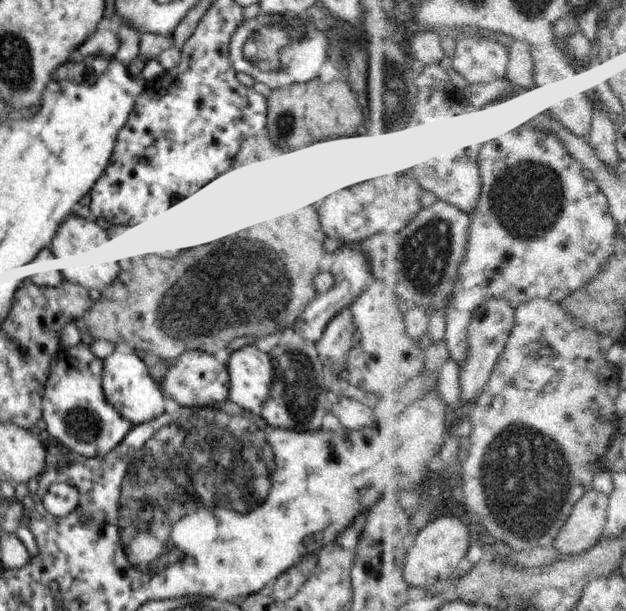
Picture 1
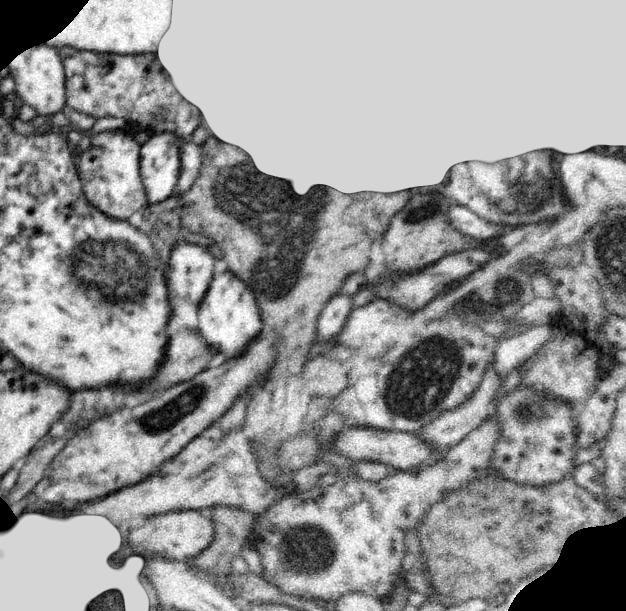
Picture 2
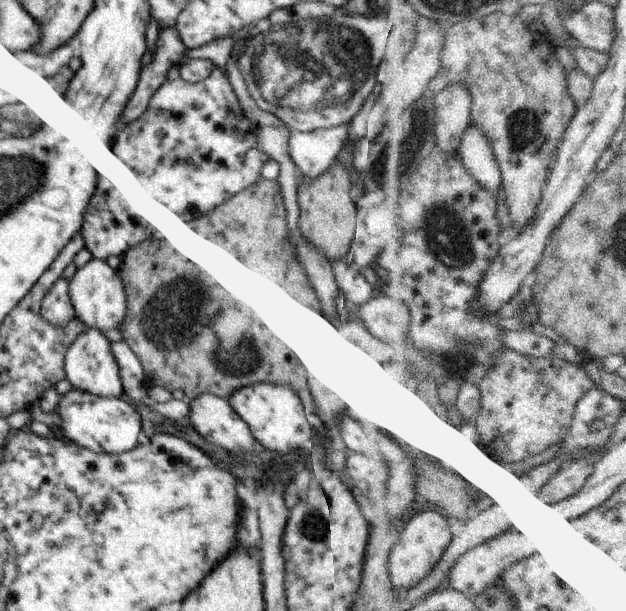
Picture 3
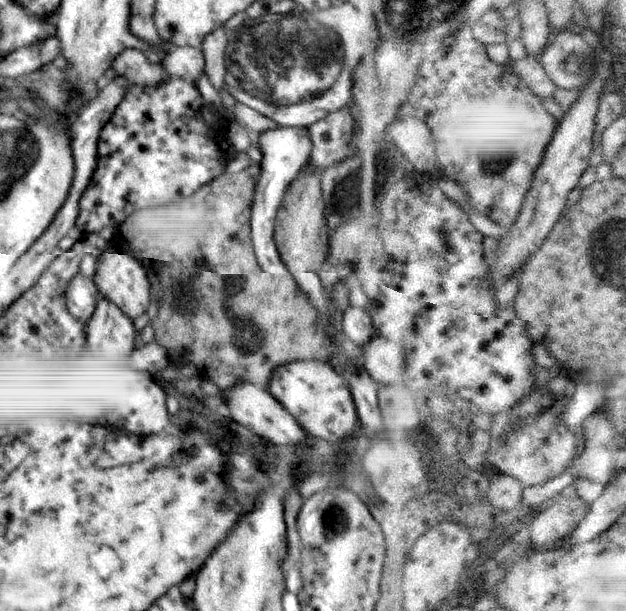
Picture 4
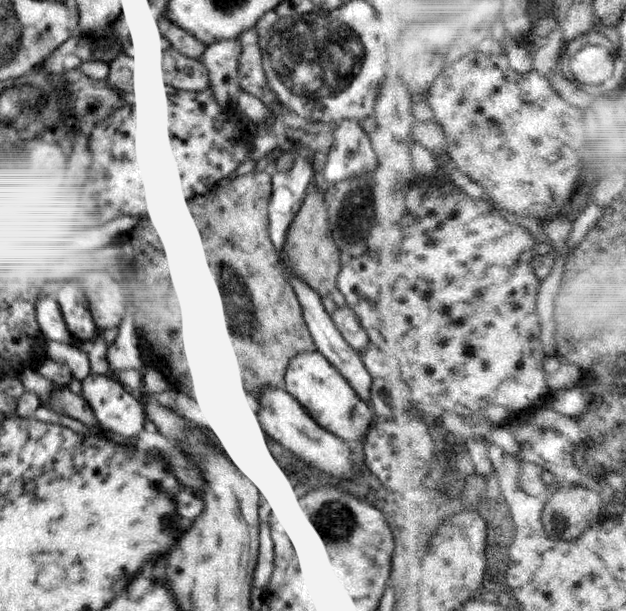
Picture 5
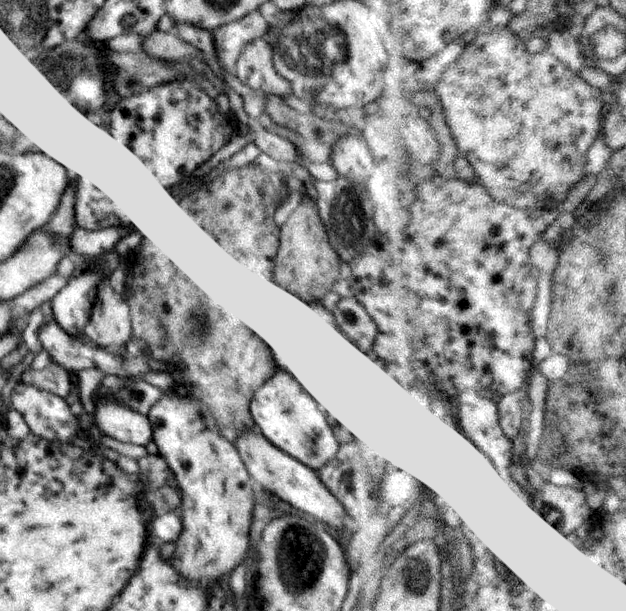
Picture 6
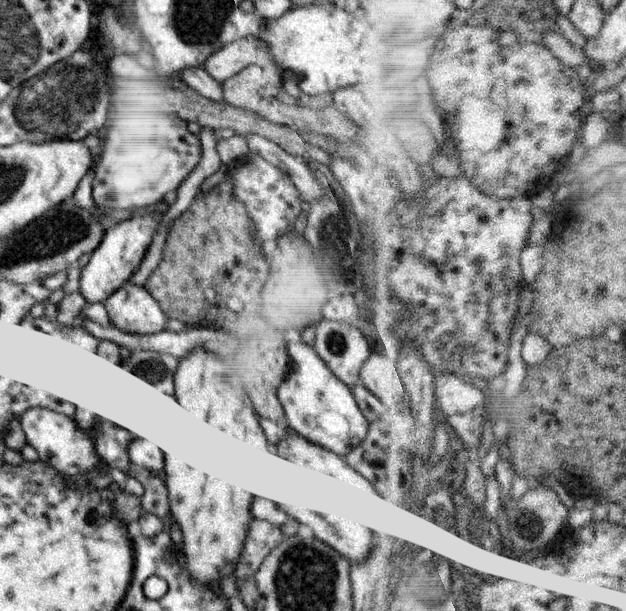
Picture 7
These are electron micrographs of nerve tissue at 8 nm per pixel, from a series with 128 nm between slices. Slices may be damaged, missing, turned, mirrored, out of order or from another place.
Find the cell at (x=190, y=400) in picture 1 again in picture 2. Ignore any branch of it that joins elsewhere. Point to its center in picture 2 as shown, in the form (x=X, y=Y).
(x=189, y=273)

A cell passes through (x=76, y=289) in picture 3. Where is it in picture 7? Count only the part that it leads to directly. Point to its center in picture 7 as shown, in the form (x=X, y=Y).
(x=133, y=309)

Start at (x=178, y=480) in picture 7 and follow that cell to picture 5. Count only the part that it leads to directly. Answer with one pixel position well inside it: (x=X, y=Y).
(x=215, y=566)

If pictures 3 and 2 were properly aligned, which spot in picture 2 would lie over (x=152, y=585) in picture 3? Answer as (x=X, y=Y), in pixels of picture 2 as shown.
(x=7, y=319)

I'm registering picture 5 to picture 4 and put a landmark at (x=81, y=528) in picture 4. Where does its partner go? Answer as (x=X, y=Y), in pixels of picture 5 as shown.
(x=36, y=536)

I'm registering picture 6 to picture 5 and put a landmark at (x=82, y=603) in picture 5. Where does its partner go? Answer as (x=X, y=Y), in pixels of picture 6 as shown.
(x=99, y=605)

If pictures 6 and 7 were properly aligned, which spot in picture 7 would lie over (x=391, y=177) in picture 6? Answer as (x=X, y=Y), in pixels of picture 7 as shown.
(x=380, y=162)

